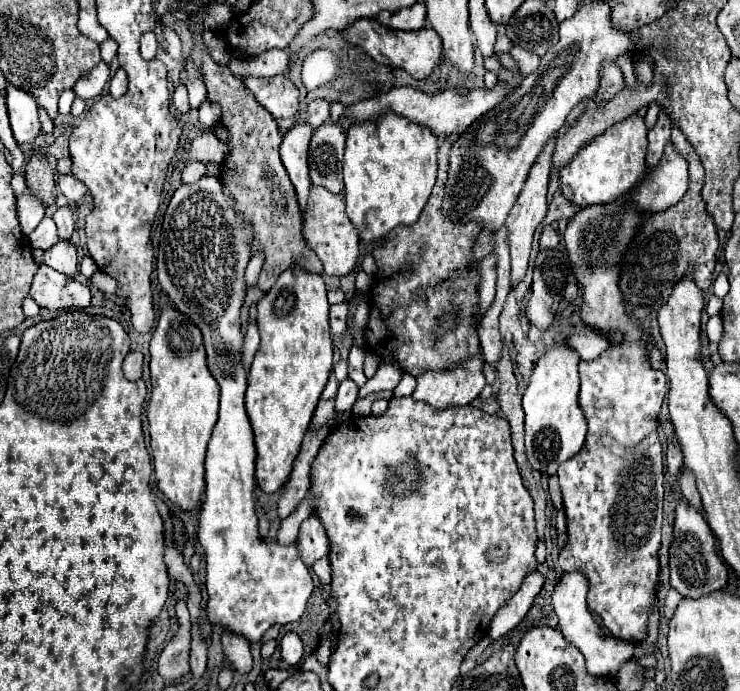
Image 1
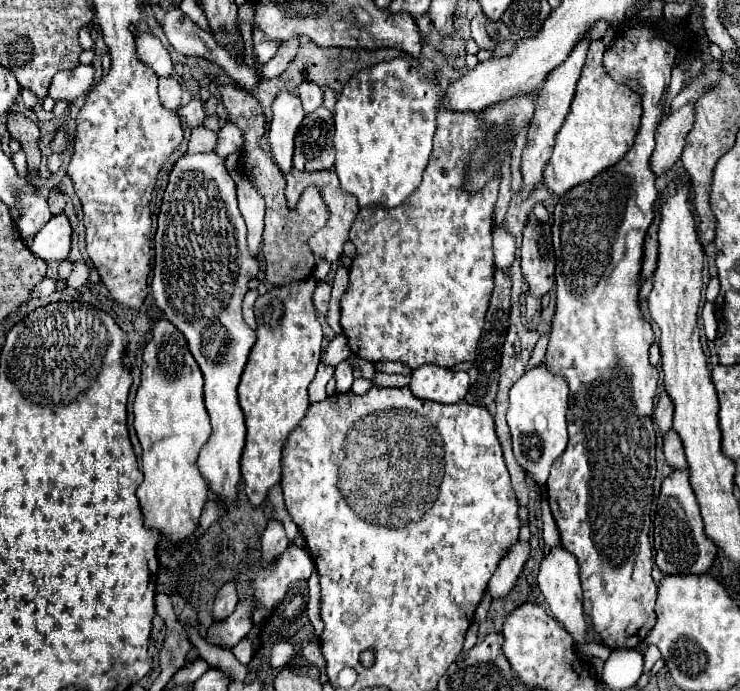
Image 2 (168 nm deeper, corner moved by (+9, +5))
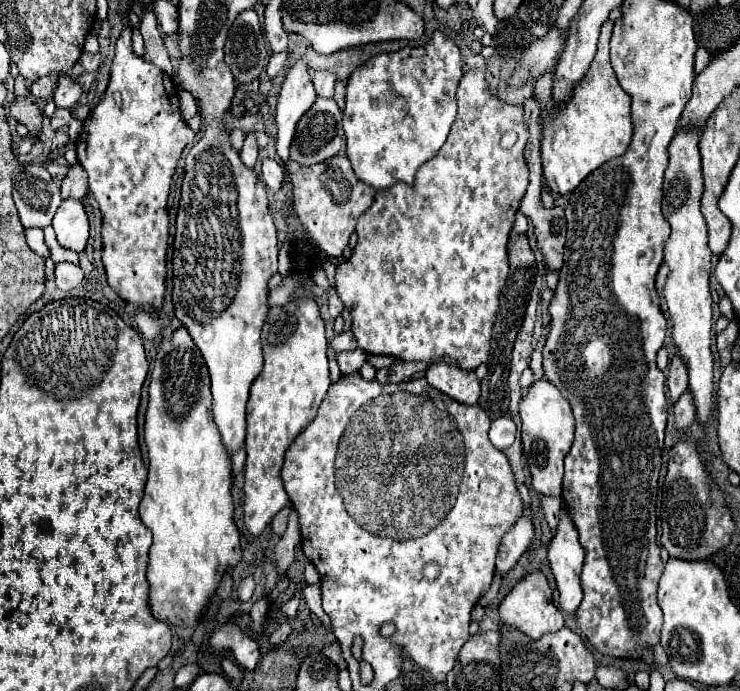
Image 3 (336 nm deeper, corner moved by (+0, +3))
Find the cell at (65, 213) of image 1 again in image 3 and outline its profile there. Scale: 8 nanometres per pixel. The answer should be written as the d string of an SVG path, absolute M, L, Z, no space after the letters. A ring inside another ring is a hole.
M80 165L70 167L68 175L62 181L60 191L62 191L62 199L78 199L78 201L82 201L86 197L88 183L86 183L86 173L82 171Z

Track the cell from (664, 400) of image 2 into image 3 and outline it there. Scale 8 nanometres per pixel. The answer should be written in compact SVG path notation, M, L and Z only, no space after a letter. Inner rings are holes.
M674 355L672 363L670 363L670 375L668 375L670 401L676 403L678 395L682 395L684 391L686 391L686 367L684 367L684 363Z

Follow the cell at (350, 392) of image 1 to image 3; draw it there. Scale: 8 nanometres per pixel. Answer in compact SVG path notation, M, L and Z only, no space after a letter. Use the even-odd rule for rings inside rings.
M356 349L356 351L346 351L346 353L340 353L338 355L338 365L340 365L340 371L342 375L356 375L362 367L362 363L366 363L366 353L362 349Z

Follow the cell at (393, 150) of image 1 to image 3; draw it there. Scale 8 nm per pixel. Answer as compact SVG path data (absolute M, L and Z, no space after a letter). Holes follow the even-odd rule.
M440 33L422 47L404 47L398 53L376 55L348 79L344 133L346 155L364 185L374 191L396 181L414 183L416 171L434 159L444 145L456 117L456 87L462 79L462 61L456 43Z

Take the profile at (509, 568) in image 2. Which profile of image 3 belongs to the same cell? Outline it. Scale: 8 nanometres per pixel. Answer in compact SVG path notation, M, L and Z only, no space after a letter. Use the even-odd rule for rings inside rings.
M520 517L514 529L502 537L500 553L496 559L496 569L500 571L500 575L506 575L510 569L514 569L514 565L526 553L532 537L534 537L532 523L526 517Z

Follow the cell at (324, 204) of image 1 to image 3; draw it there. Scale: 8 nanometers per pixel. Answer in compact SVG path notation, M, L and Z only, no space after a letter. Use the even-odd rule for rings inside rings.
M338 155L312 167L288 161L284 163L284 169L294 185L294 211L308 235L326 255L342 257L342 251L348 247L348 239L356 229L358 217L372 205L374 191L358 183L354 171L350 171L350 161L346 155Z

